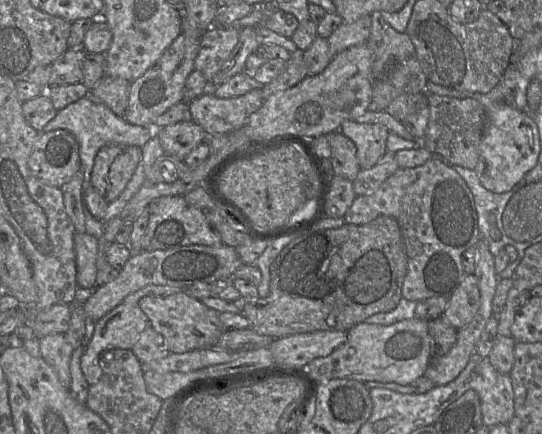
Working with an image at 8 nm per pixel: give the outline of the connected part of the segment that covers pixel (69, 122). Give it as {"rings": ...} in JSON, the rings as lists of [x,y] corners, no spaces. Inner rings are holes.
{"rings":[[[83,97],[62,110],[57,111],[55,117],[44,126],[42,132],[49,132],[56,129],[63,129],[72,133],[79,144],[79,157],[83,173],[83,192],[91,187],[90,179],[94,160],[102,147],[121,144],[142,148],[153,136],[154,130],[152,126],[133,125],[127,122],[124,116],[116,115],[105,104],[95,103],[88,97]]]}

